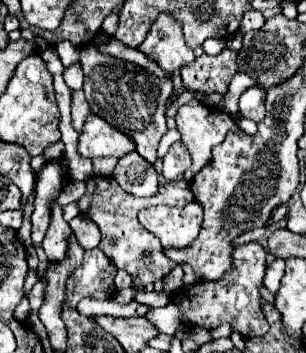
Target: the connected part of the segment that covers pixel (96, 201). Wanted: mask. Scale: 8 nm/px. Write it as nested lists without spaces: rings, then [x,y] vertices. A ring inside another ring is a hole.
[[[91,177],[91,179],[87,179],[85,195],[79,199],[79,211],[83,211],[99,227],[99,231],[101,231],[99,249],[115,263],[115,267],[125,269],[133,277],[135,285],[147,287],[147,285],[155,283],[157,279],[165,277],[177,263],[169,261],[163,255],[163,247],[161,247],[159,239],[141,227],[141,223],[137,221],[137,213],[143,207],[161,205],[161,203],[183,207],[183,205],[191,203],[193,199],[195,197],[191,193],[191,185],[185,179],[161,183],[157,195],[153,195],[153,197],[133,197],[133,195],[125,193],[113,177]],[[113,239],[115,239],[115,245],[111,243]]]

